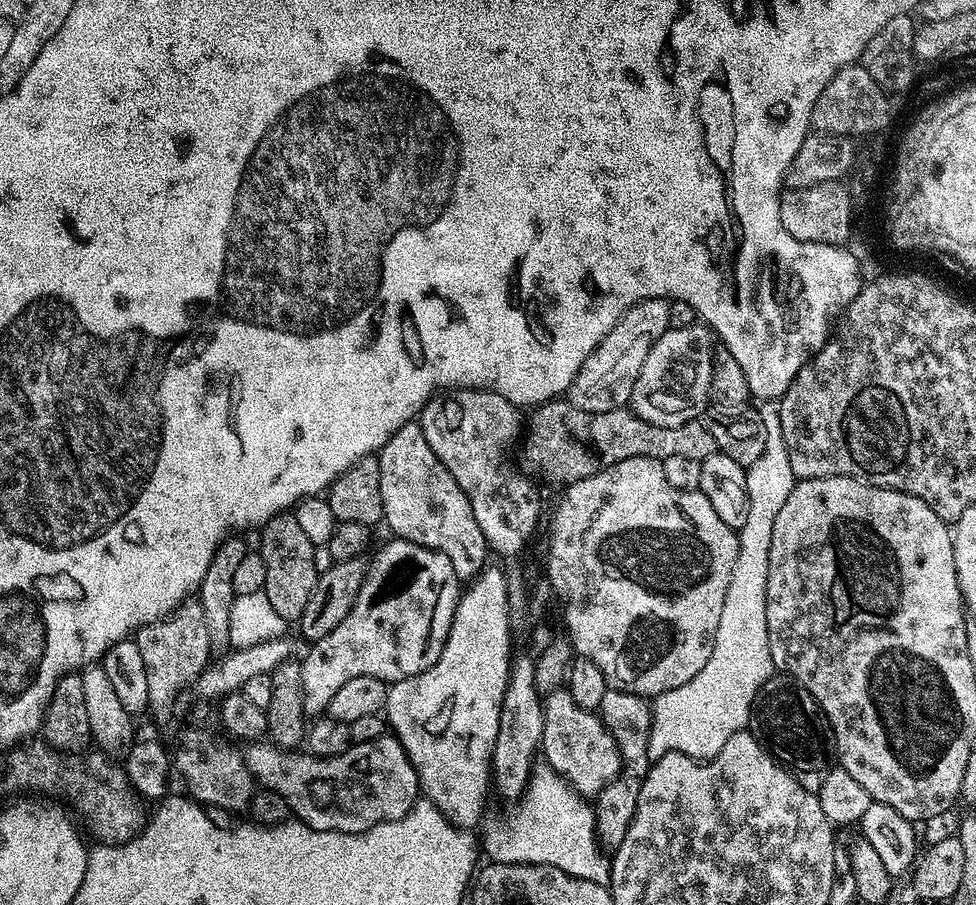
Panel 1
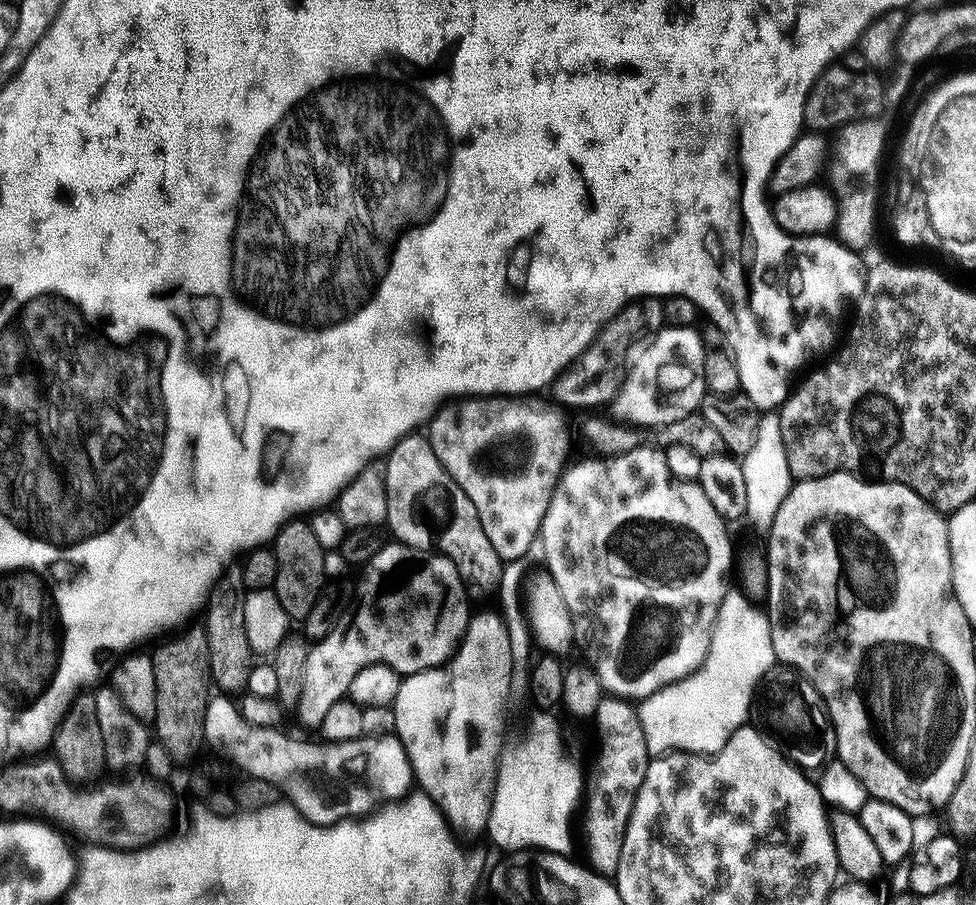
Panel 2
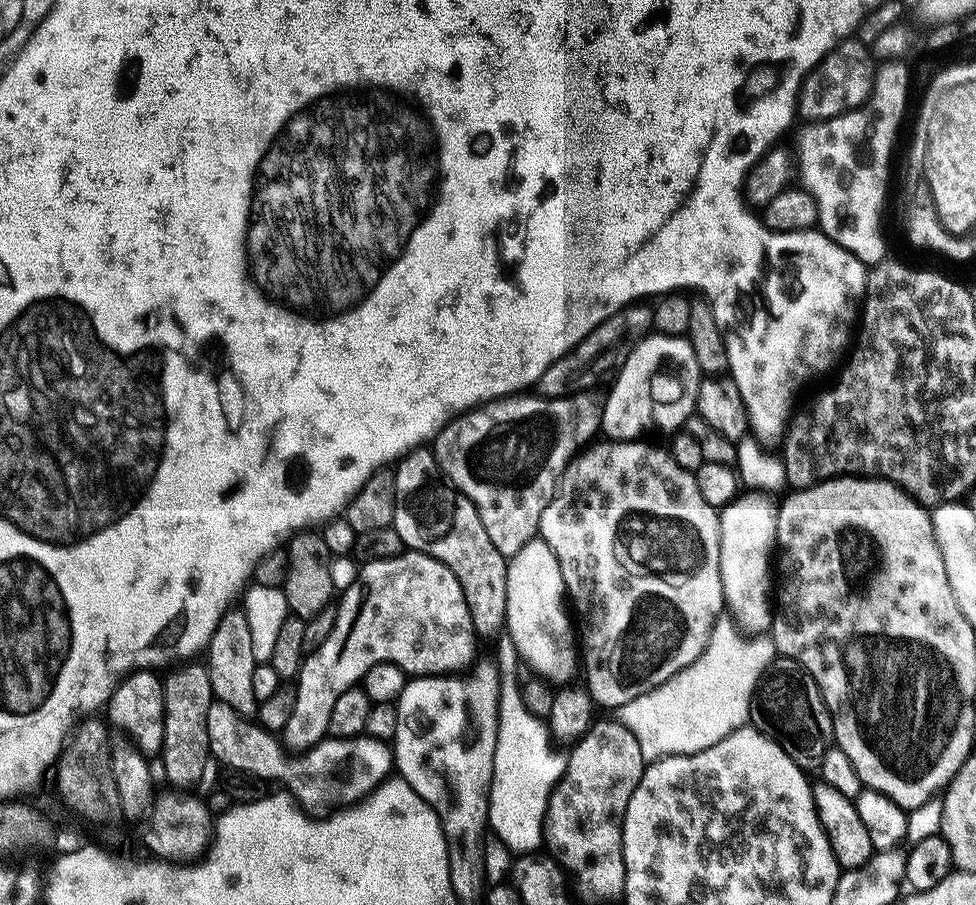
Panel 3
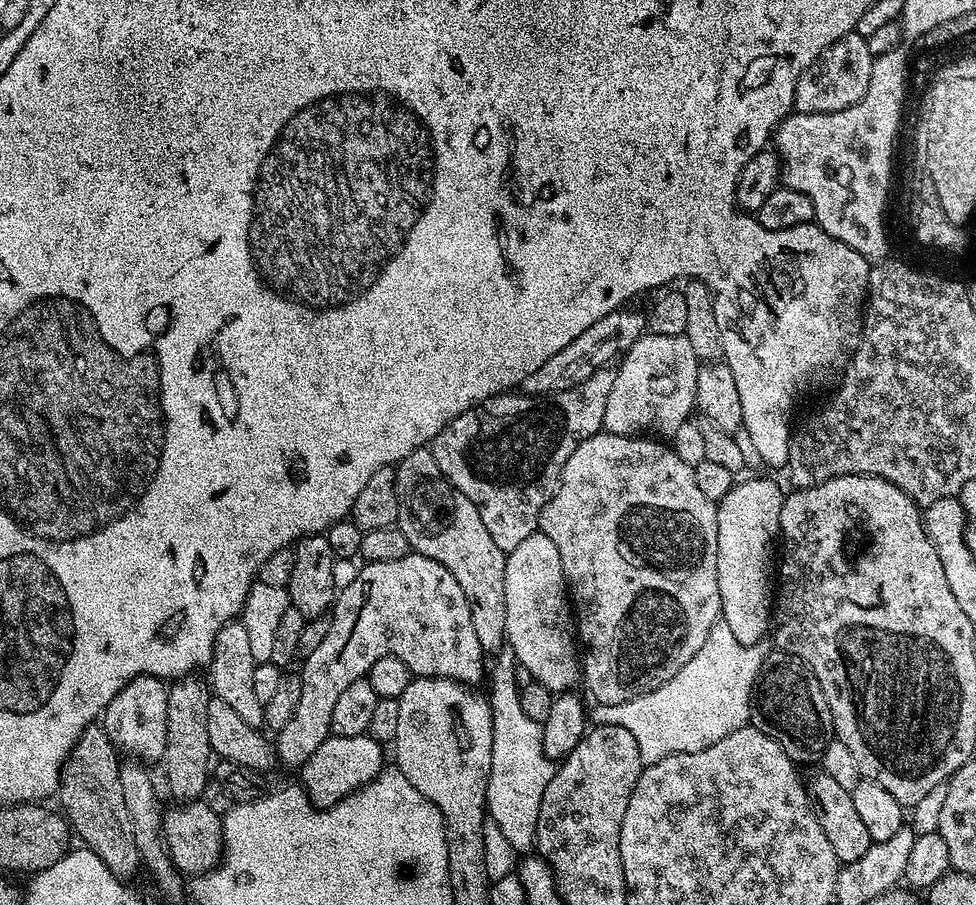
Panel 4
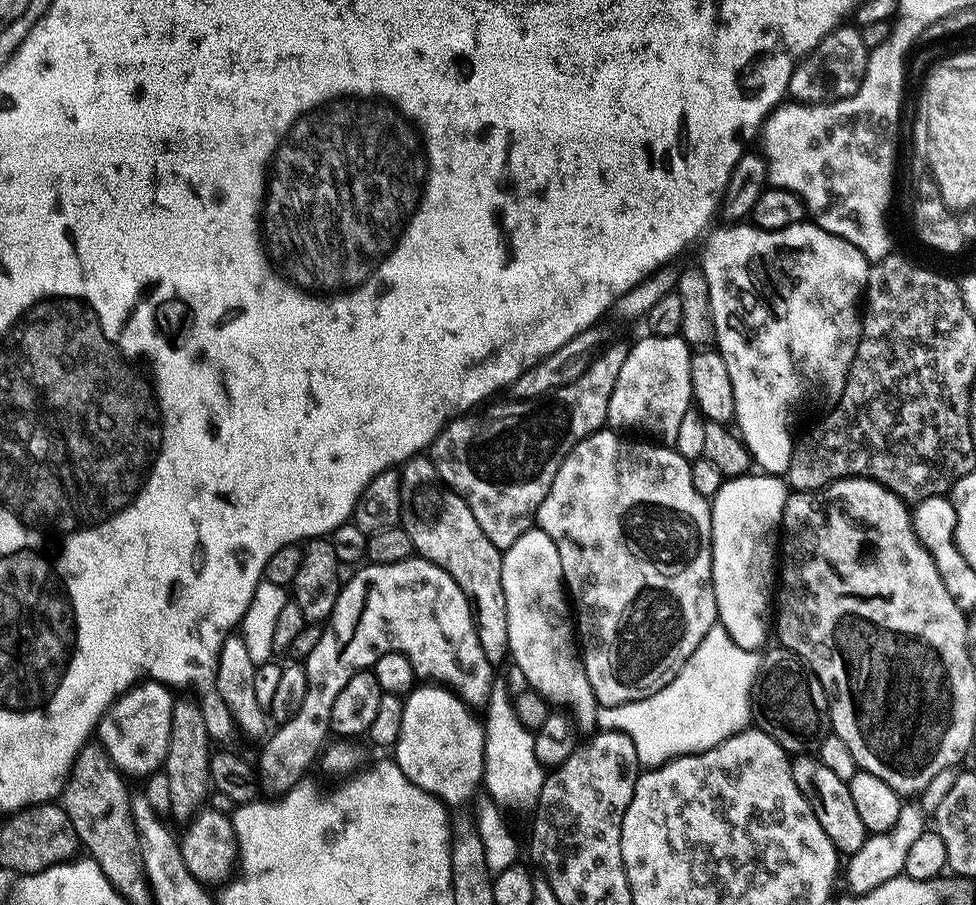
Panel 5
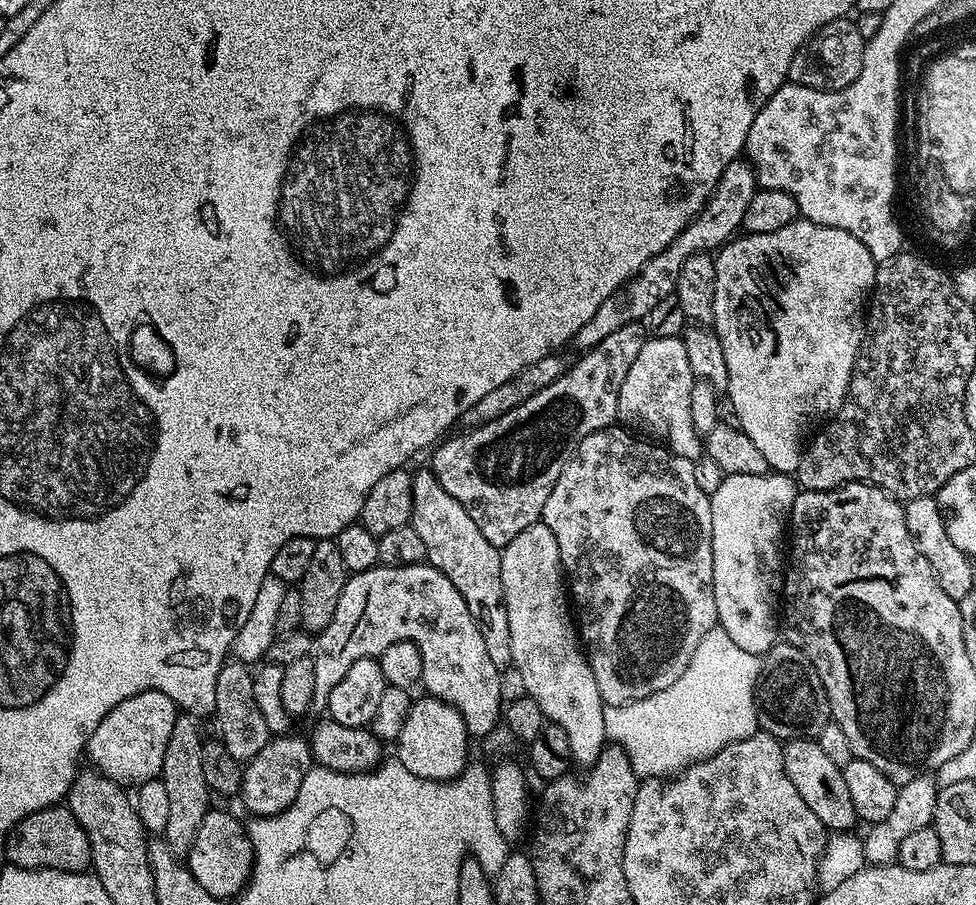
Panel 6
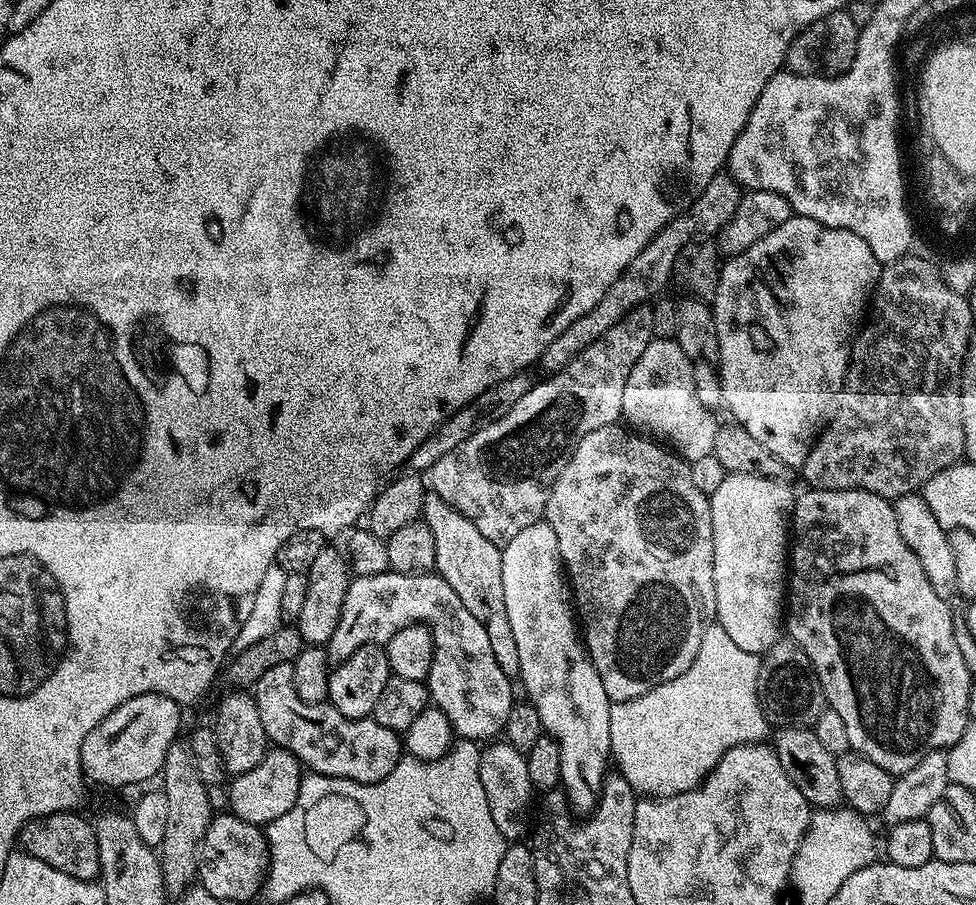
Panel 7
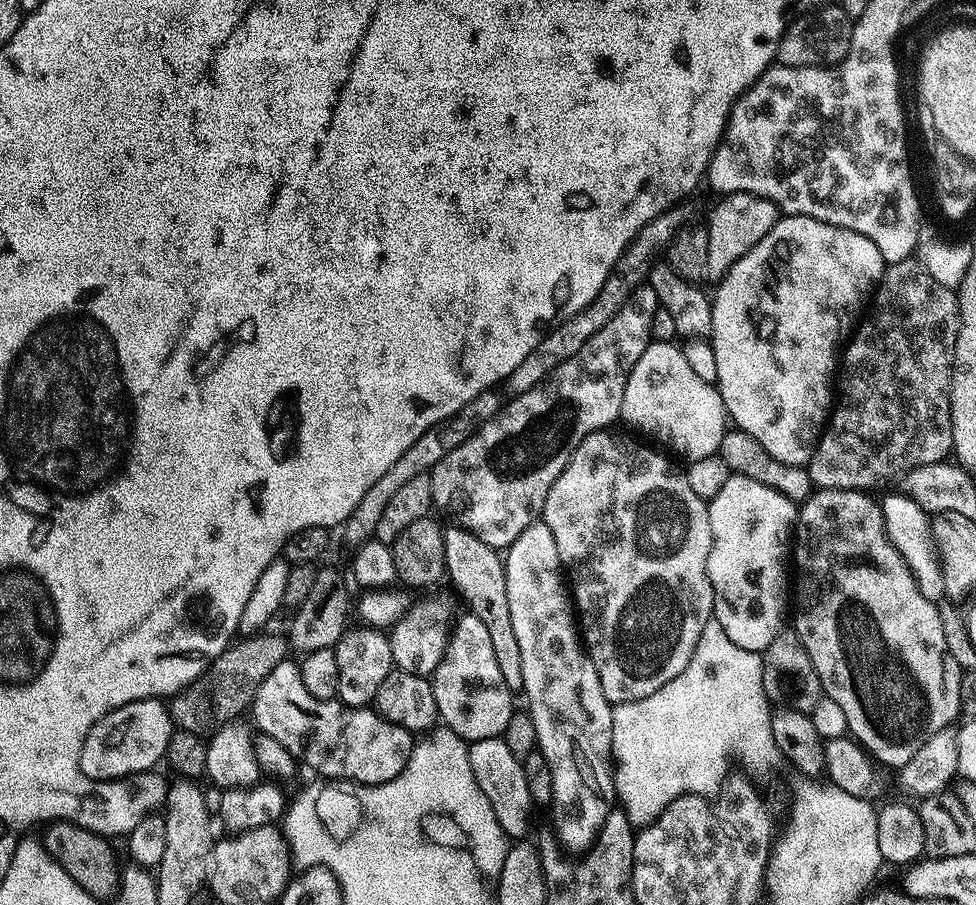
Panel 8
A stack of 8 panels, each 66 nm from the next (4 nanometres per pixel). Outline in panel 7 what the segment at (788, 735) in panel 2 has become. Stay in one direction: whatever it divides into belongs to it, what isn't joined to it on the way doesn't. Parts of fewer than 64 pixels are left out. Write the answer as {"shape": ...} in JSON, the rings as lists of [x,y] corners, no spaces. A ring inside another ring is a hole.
{"shape":[[[790,638],[776,640],[774,646],[760,656],[756,696],[765,720],[776,728],[812,728],[826,707],[824,691],[810,658],[806,658],[804,651]]]}

